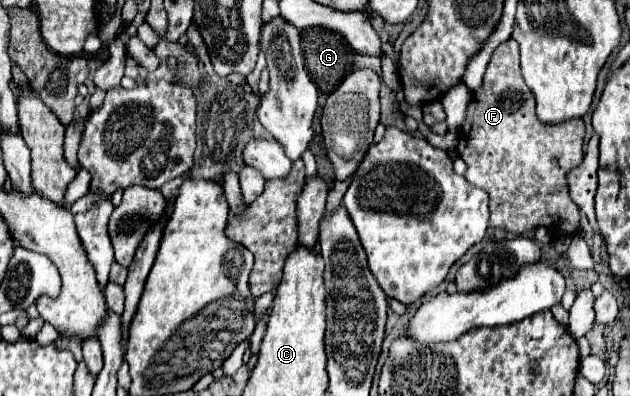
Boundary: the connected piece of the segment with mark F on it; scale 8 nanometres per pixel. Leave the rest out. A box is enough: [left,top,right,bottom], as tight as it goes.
[457,41,583,235]

